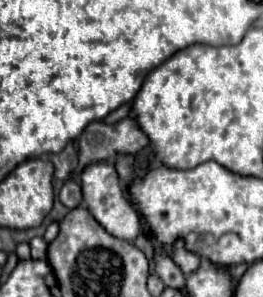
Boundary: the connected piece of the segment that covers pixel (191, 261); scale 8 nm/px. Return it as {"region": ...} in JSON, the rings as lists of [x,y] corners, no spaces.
{"region":[[[176,241],[176,243],[174,243],[172,253],[174,253],[174,263],[182,269],[184,275],[190,275],[190,273],[198,271],[198,267],[200,267],[200,259],[198,259],[198,255],[186,251],[182,241]]]}

